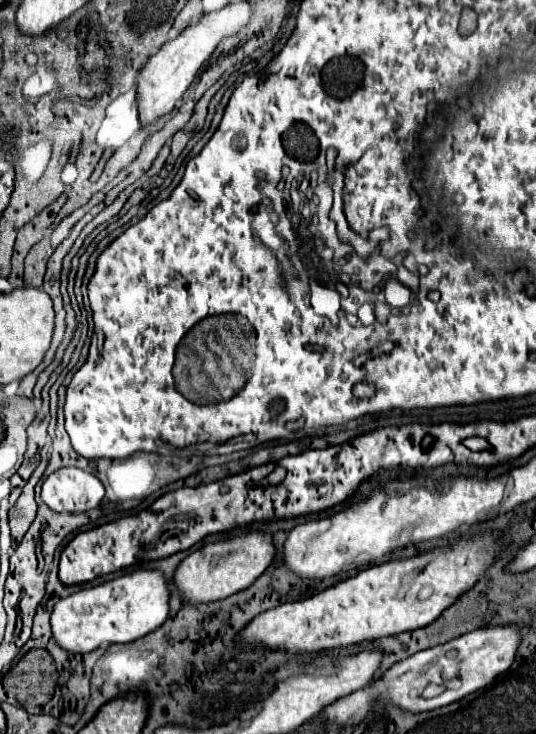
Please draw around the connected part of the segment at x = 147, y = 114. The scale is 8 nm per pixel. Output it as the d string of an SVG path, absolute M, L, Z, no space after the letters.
M249 3L227 5L215 13L195 19L173 41L167 41L153 57L149 57L149 61L145 63L145 67L139 73L139 81L137 81L137 107L139 107L141 125L149 125L155 119L171 113L175 103L187 91L187 87L193 83L197 71L209 59L209 55L215 51L219 41L229 35L235 35L241 27L247 25L249 17L251 17Z

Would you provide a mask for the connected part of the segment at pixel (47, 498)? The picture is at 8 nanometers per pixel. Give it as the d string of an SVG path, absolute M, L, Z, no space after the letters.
M77 467L55 471L41 487L41 499L57 513L85 513L95 509L103 495L103 483L95 475Z

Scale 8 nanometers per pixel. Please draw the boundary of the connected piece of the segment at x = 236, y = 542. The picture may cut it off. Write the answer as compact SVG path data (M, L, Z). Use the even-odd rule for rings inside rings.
M247 533L233 539L223 539L185 557L175 571L175 585L185 603L199 605L227 599L233 593L247 589L273 561L275 547L271 539L265 539L263 533Z

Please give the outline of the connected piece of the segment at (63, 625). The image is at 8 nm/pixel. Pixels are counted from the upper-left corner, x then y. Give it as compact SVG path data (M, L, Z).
M141 569L57 601L51 613L51 631L63 651L85 655L101 647L101 643L131 643L155 631L167 619L167 603L169 591L163 575Z

